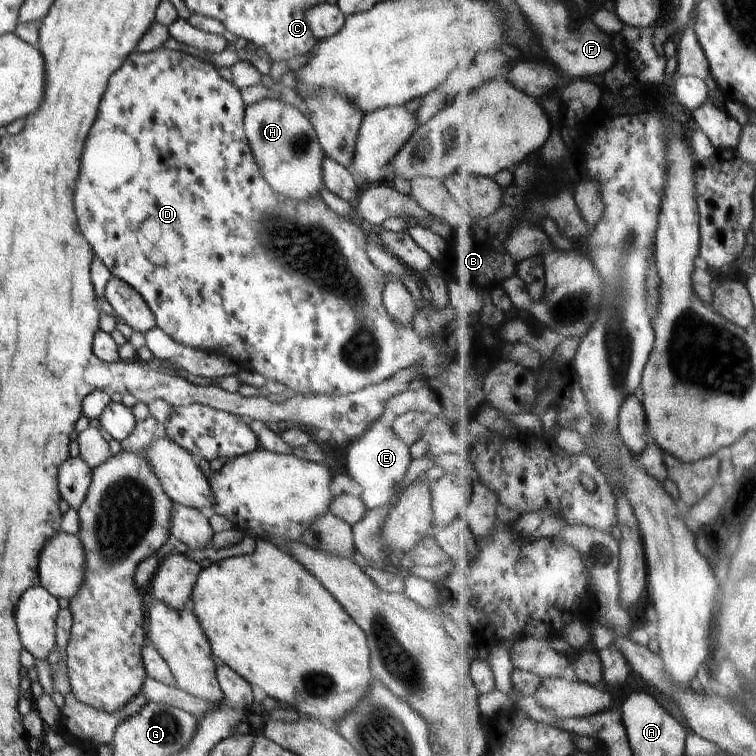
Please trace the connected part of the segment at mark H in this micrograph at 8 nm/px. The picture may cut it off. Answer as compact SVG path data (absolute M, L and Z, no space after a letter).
M264 99L245 107L243 128L262 178L270 188L290 198L308 200L324 188L322 160L326 157L308 115L276 99Z

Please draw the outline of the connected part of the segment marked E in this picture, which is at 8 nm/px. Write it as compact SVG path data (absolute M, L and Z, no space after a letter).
M387 412L387 416L378 419L360 438L353 440L346 452L348 474L362 487L360 500L367 509L388 506L396 500L400 488L407 486L404 484L404 476L413 460L408 454L409 447L400 442L396 434L392 434L391 420Z

